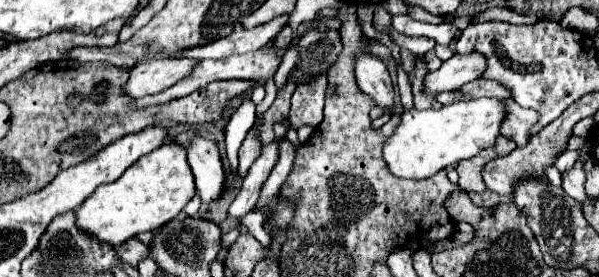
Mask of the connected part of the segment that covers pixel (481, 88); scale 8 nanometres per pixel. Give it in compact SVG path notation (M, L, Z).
M478 78L478 80L472 80L468 84L464 84L460 90L456 92L442 92L442 96L438 94L438 102L448 106L452 102L458 102L458 100L470 100L470 98L482 98L482 96L500 96L504 98L506 96L506 88L498 82L490 82L486 78Z

